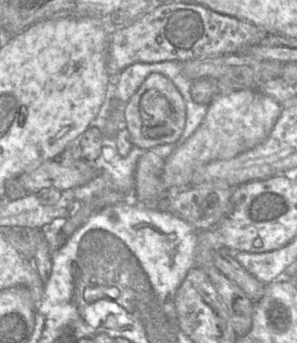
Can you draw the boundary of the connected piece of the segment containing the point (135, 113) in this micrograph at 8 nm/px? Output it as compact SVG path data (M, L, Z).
M151 73L125 104L125 127L134 146L151 148L176 142L185 127L186 104L175 84L161 73Z

